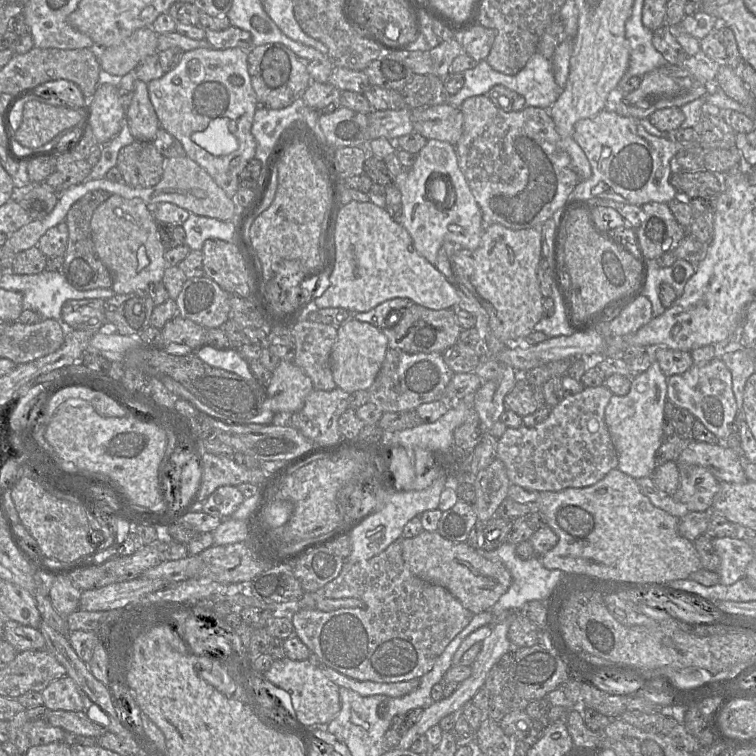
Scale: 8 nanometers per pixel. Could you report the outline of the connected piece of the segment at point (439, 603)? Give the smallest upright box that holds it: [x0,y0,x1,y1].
[291,538,473,683]

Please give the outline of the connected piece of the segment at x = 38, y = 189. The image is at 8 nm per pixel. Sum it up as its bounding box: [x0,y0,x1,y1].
[11,182,59,220]

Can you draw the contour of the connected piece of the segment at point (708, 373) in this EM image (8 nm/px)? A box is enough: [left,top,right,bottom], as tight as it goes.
[667,358,738,441]

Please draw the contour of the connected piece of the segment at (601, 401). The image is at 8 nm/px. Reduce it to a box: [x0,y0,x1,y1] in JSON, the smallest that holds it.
[497,385,617,492]

